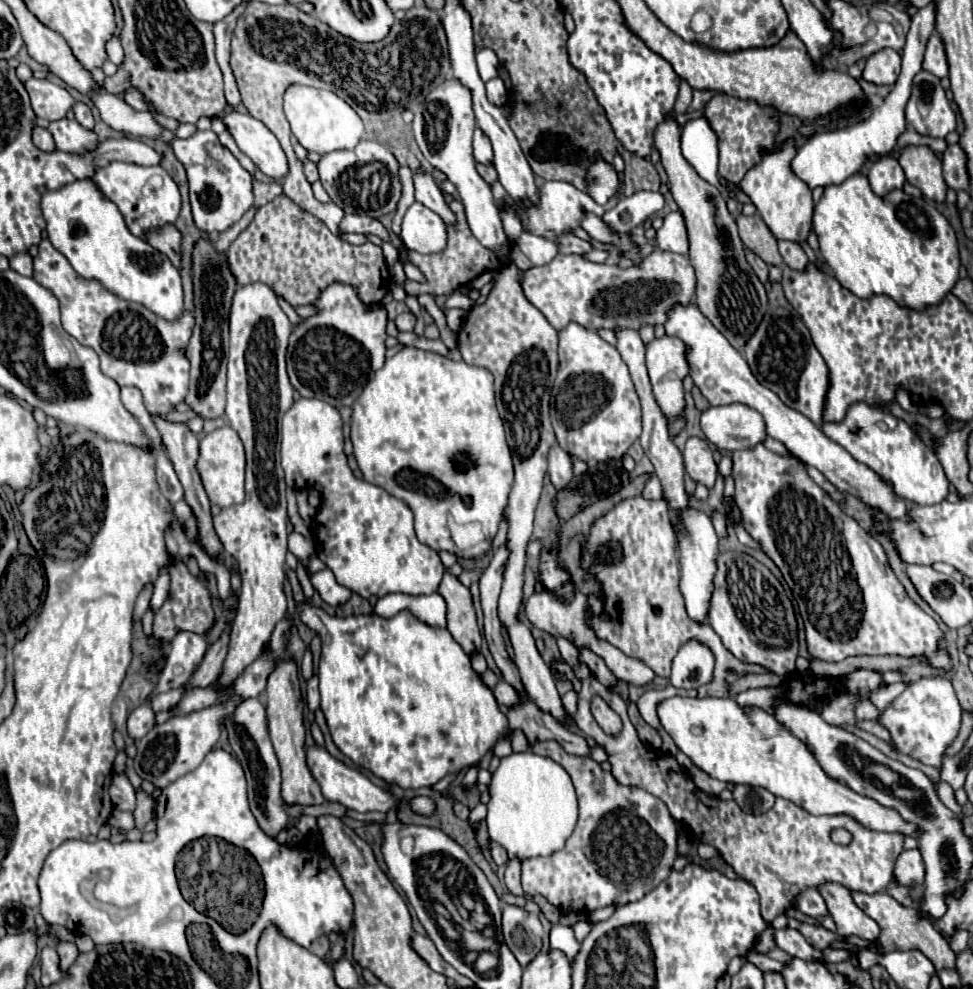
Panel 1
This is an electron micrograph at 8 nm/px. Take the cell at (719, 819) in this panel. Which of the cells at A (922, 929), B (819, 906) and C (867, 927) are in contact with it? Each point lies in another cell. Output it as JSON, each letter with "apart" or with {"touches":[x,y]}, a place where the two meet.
{"A":{"touches":[868,893]},"B":{"touches":[803,891]},"C":{"touches":[836,883]}}

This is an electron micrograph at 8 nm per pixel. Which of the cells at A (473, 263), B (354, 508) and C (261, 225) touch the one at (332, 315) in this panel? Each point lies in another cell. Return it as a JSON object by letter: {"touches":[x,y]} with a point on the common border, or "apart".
{"A":"apart","B":{"touches":[321,400]},"C":{"touches":[353,286]}}

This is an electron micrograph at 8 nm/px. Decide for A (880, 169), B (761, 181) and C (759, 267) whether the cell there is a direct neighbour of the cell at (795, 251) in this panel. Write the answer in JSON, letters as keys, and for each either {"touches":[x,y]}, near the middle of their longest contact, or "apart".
{"A":"apart","B":{"touches":[789,240]},"C":"apart"}

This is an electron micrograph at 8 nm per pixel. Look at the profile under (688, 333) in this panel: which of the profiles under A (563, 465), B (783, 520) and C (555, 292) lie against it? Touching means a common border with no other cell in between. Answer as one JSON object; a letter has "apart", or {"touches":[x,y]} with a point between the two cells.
{"A":"apart","B":{"touches":[798,457]},"C":{"touches":[677,305]}}

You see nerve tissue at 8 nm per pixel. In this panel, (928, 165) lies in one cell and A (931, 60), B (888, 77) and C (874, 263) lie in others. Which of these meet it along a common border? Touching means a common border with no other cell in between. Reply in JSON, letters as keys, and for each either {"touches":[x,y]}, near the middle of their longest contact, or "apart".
{"A":"apart","B":"apart","C":{"touches":[929,200]}}

